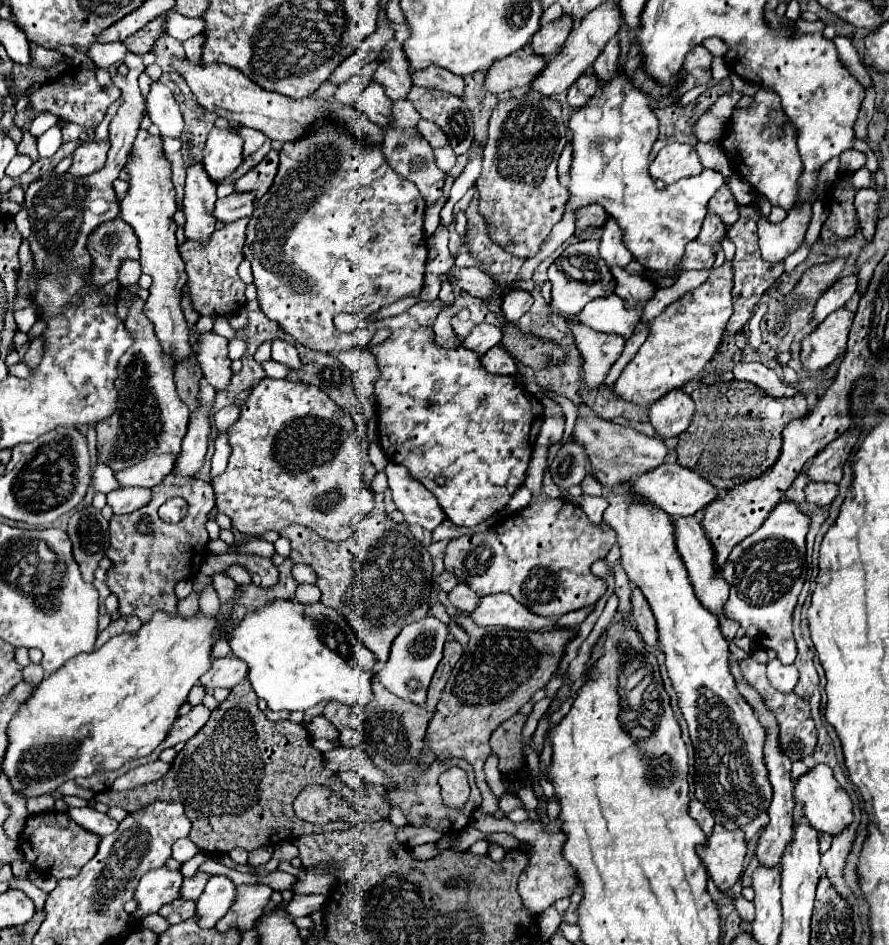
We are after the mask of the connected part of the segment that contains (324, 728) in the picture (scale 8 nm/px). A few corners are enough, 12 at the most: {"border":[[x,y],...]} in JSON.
{"border":[[323,715],[315,717],[307,731],[313,739],[337,741],[339,733]]}

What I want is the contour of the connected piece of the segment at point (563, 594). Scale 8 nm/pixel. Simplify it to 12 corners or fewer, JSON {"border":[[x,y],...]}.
{"border":[[565,415],[543,419],[523,515],[451,539],[445,569],[543,617],[595,605],[615,543],[541,497]]}

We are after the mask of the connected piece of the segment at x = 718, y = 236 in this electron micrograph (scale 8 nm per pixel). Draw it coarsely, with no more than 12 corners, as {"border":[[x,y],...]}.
{"border":[[707,213],[697,241],[715,247],[725,237],[725,225]]}

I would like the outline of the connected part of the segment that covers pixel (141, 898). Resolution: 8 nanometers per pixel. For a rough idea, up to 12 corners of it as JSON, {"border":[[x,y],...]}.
{"border":[[181,871],[145,873],[135,891],[135,919],[179,899]]}

